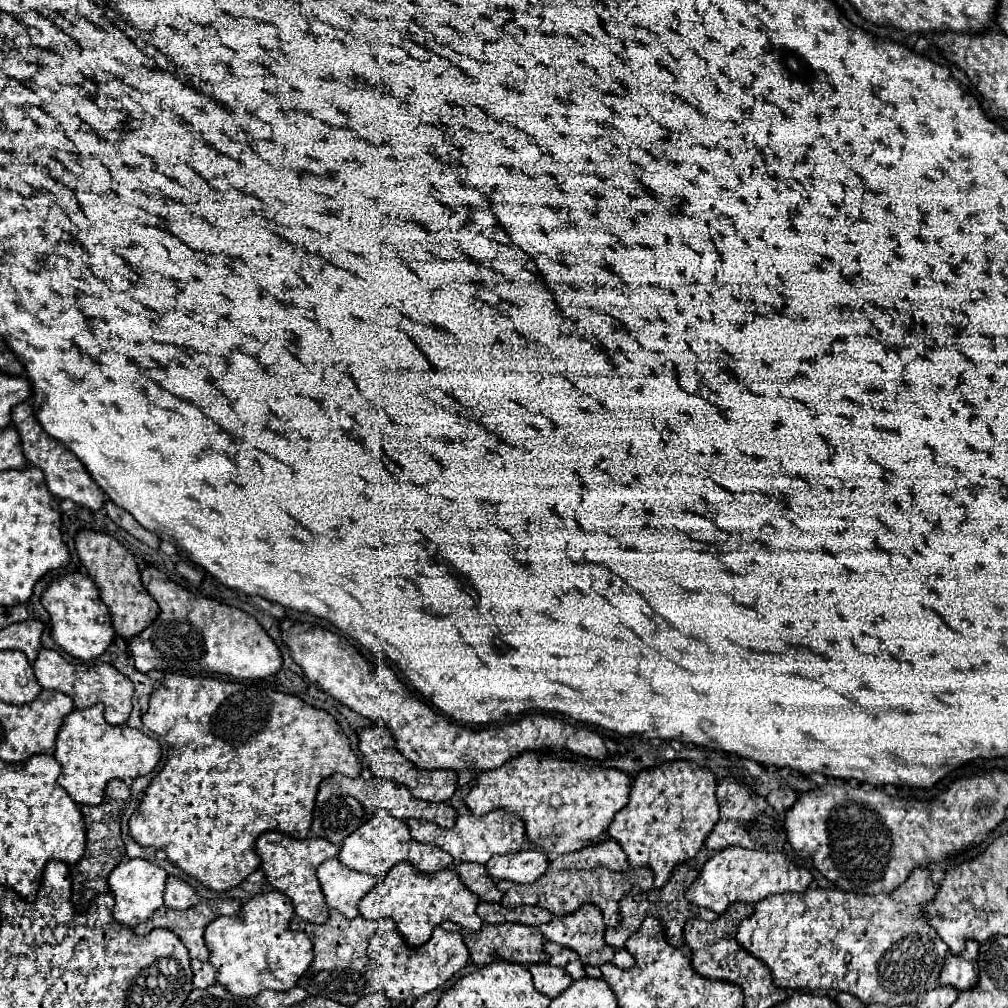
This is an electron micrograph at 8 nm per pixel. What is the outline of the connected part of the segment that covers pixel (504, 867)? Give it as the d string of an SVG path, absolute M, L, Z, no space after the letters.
M521 850L517 854L507 856L493 856L485 864L487 872L495 880L513 880L513 882L535 882L541 878L547 868L549 860L539 850Z

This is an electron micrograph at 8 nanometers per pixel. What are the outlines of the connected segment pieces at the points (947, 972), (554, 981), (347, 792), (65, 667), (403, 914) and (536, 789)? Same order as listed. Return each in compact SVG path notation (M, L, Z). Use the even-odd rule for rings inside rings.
M971 940L961 954L951 954L941 970L941 984L949 984L959 992L973 988L977 984L977 950L979 944Z
M539 962L529 966L529 972L533 976L535 990L541 994L547 994L549 998L555 998L573 982L573 978L569 978L569 972L561 966L549 966Z
M333 774L319 784L311 830L315 836L327 838L333 844L341 844L343 838L347 838L351 832L355 832L359 826L363 826L381 808L389 810L399 820L421 818L427 822L435 822L443 828L451 828L457 820L457 810L449 802L433 804L433 802L413 798L407 786L397 784L393 780L383 780L383 778L373 776L371 780L365 782L363 778L347 778L343 774Z
M43 648L33 664L35 676L39 684L47 690L59 690L67 694L77 708L89 708L97 702L105 706L105 720L113 726L121 726L127 722L131 714L131 696L133 696L133 682L125 678L115 666L111 664L71 664L67 662L57 650Z
M401 862L361 898L359 912L369 920L393 918L405 942L409 946L421 946L431 938L433 928L445 920L457 922L469 930L479 930L483 922L475 912L477 904L479 898L465 888L461 878L457 878L457 870L443 868L439 872L425 874L409 866L409 862Z
M523 752L497 770L485 770L481 772L469 786L469 794L465 796L465 804L469 812L475 816L483 816L491 810L503 808L507 812L515 812L523 822L527 830L527 838L541 846L545 852L553 854L569 854L577 852L589 844L597 844L609 838L607 830L613 822L613 816L623 810L623 806L629 800L631 790L631 778L619 770L619 768L589 768L569 758L557 758L553 754L541 754L541 752Z

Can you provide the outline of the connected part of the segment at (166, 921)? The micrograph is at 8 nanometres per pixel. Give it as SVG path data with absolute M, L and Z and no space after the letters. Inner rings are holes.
M237 898L207 900L187 910L173 910L173 908L161 906L159 910L155 910L155 914L149 920L141 922L135 928L135 934L145 936L147 930L151 928L167 928L181 938L191 958L205 962L209 958L209 948L205 946L205 940L203 940L205 926L217 916L235 916L239 908L241 908L241 902Z

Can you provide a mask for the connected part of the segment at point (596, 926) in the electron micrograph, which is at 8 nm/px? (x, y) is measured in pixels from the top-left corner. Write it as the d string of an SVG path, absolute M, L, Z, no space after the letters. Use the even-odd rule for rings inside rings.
M585 904L585 906L577 908L573 914L567 914L565 918L557 918L555 916L549 924L539 926L539 928L541 928L545 940L551 940L551 942L555 942L559 946L565 946L565 948L575 950L579 954L579 958L581 958L583 964L601 966L601 964L611 962L611 964L615 964L615 966L619 966L623 970L627 970L627 968L631 968L635 964L633 956L625 948L611 948L611 946L605 944L603 936L605 936L605 928L607 926L603 924L603 916L601 916L601 910L597 906Z

